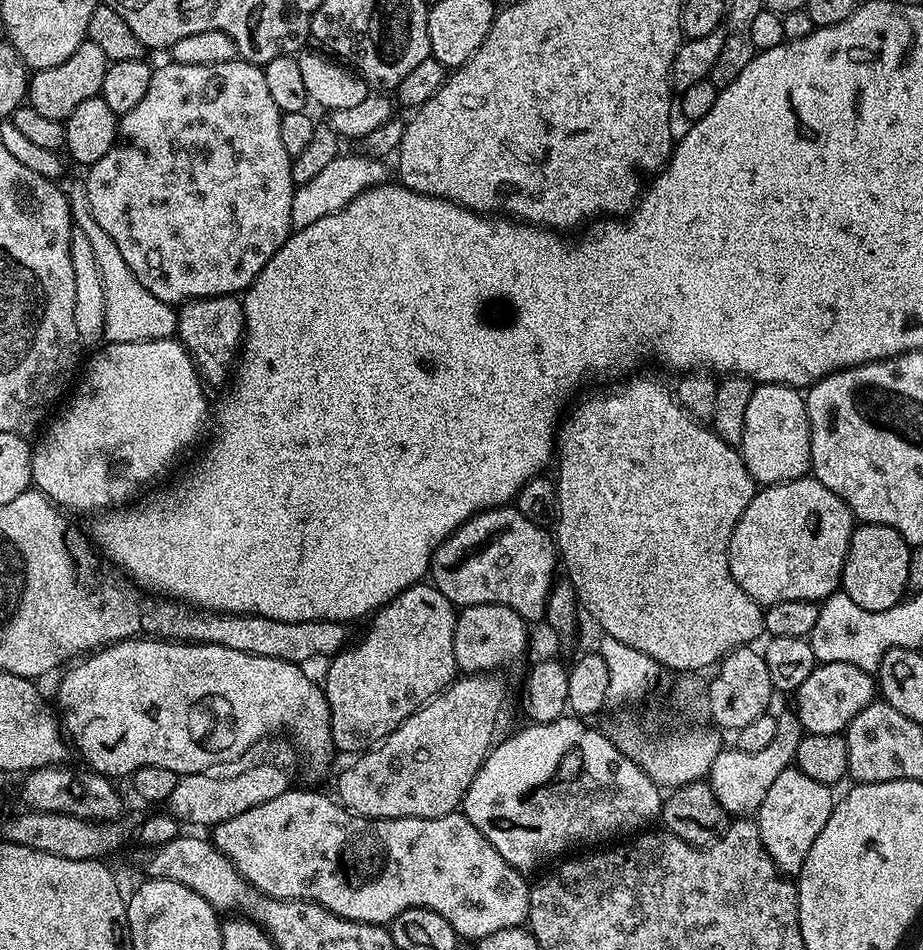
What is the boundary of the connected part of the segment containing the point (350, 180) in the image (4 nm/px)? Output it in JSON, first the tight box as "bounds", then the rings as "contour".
{"bounds":[290,154,389,229],"contour":[[[363,154],[355,155],[336,156],[334,162],[329,162],[315,178],[310,178],[310,182],[299,185],[293,191],[290,206],[293,229],[305,228],[318,222],[318,218],[326,218],[342,210],[351,200],[358,198],[358,194],[362,194],[373,184],[383,184],[389,179],[387,163],[383,159],[373,159]]]}

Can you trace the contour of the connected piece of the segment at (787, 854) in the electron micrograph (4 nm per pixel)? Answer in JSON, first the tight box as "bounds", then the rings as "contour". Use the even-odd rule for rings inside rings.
{"bounds":[754,766,832,877],"contour":[[[795,766],[782,770],[782,774],[774,778],[770,790],[766,790],[766,798],[762,798],[762,806],[754,813],[754,819],[760,831],[762,846],[766,846],[766,854],[770,854],[783,875],[799,877],[806,854],[810,846],[814,846],[814,838],[822,834],[822,826],[826,826],[832,813],[832,792],[829,785],[814,782],[814,778],[802,774],[802,770]]]}

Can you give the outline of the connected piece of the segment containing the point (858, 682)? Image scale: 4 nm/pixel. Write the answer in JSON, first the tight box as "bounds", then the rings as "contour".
{"bounds":[794,662,878,734],"contour":[[[850,662],[817,663],[816,669],[794,693],[794,711],[807,734],[840,734],[848,724],[877,699],[878,684],[873,673],[858,670]]]}

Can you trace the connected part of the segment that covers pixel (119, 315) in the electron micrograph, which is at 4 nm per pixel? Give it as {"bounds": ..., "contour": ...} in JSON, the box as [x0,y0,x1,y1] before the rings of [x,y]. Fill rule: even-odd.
{"bounds":[67,182,177,344],"contour":[[[77,182],[73,188],[67,189],[68,205],[72,211],[73,225],[90,241],[91,248],[94,249],[94,262],[98,262],[98,274],[102,274],[102,294],[106,294],[106,322],[104,323],[104,340],[109,344],[118,342],[146,342],[147,340],[166,340],[176,336],[176,314],[177,309],[171,304],[164,304],[138,278],[134,278],[134,270],[126,266],[126,258],[122,258],[122,253],[118,251],[118,246],[102,226],[98,226],[98,221],[94,219],[94,214],[90,210],[88,201],[88,191],[84,189],[83,183]]]}

